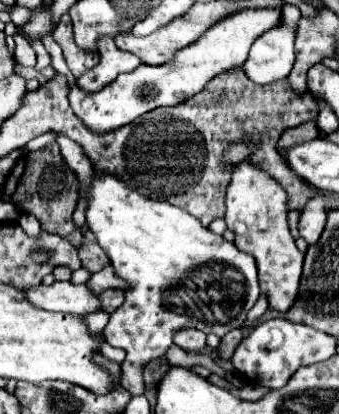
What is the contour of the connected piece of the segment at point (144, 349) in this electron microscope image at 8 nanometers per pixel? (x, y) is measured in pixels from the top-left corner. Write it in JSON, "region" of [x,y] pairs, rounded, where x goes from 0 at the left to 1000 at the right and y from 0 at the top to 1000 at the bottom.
{"region":[[[274,420],[257,478],[257,541],[286,570],[292,594],[327,623],[327,643],[339,647],[339,657],[386,691],[386,700],[369,705],[363,739],[327,758],[304,807],[327,836],[363,841],[375,850],[375,865],[357,879],[357,932],[386,957],[404,957],[428,947],[422,879],[493,850],[510,826],[516,797],[581,792],[605,807],[664,812],[676,797],[717,787],[729,754],[758,729],[758,710],[770,710],[758,681],[758,638],[740,614],[711,609],[705,599],[693,599],[687,585],[670,585],[658,570],[628,565],[617,551],[599,551],[593,536],[540,502],[475,483],[451,488],[410,464],[375,454],[375,444],[339,435],[333,425]]]}

